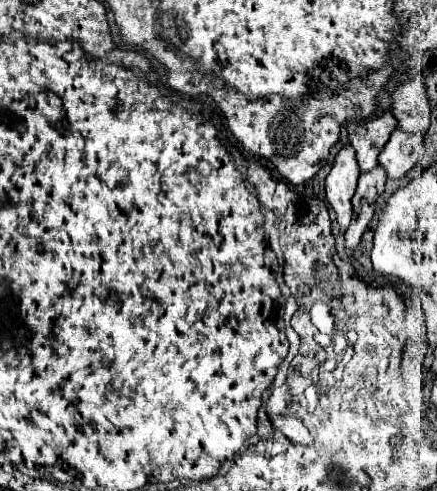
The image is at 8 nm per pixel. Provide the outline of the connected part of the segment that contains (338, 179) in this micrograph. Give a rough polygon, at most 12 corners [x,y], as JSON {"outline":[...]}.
{"outline":[[345,145],[327,175],[327,201],[341,231],[351,223],[359,179],[355,149]]}

